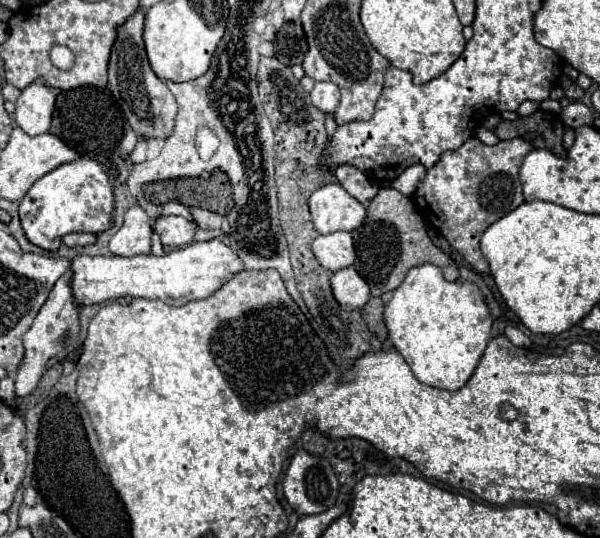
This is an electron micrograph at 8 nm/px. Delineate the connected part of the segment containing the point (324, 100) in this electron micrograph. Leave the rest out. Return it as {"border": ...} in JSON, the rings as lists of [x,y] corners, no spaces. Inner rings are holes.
{"border":[[[318,81],[314,85],[314,89],[310,91],[310,97],[312,97],[312,103],[324,111],[324,113],[334,113],[334,109],[338,107],[340,103],[340,89],[336,83],[332,81]]]}

